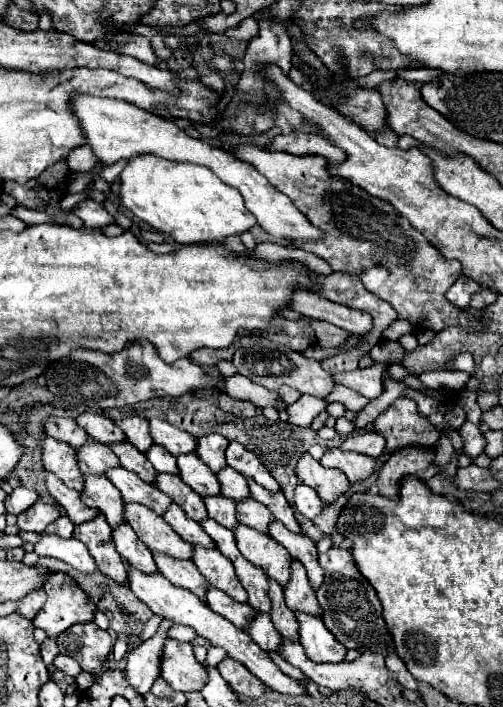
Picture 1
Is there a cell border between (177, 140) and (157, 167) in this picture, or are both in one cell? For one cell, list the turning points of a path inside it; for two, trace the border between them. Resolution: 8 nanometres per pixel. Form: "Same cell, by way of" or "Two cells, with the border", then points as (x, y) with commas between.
Two cells, with the border (126, 161), (139, 154), (151, 153), (168, 158), (169, 160), (200, 164), (210, 168), (219, 177), (219, 180), (239, 191)

